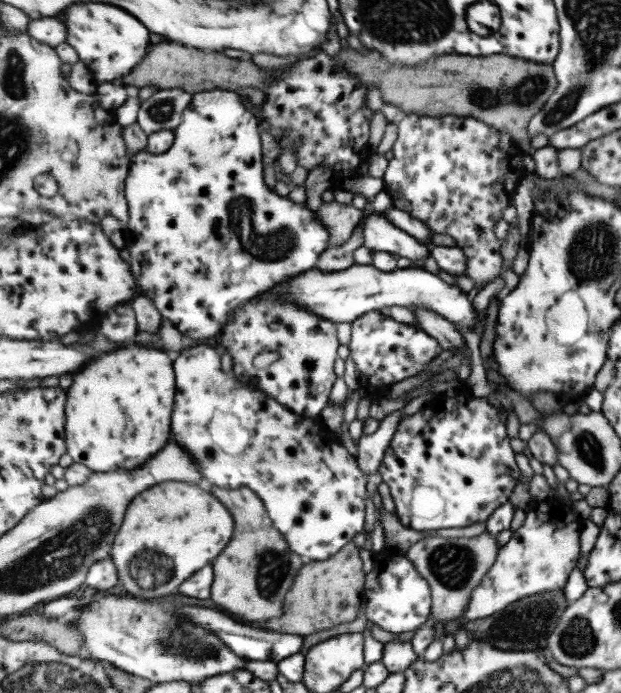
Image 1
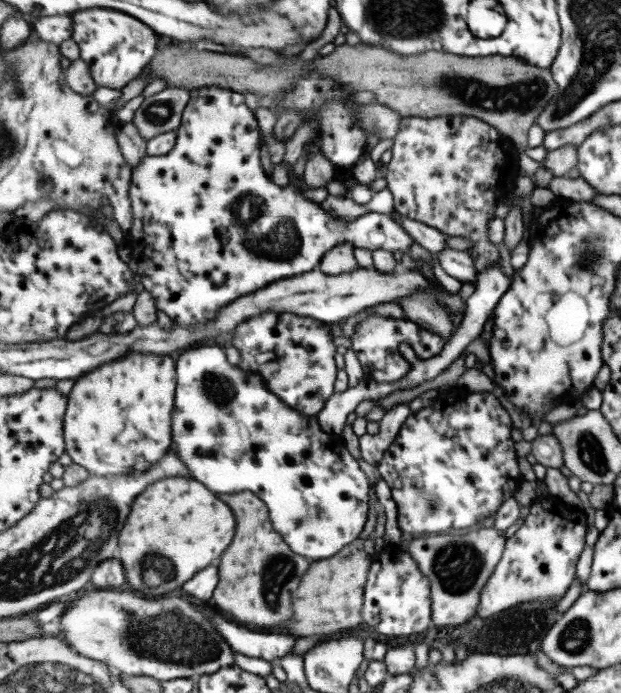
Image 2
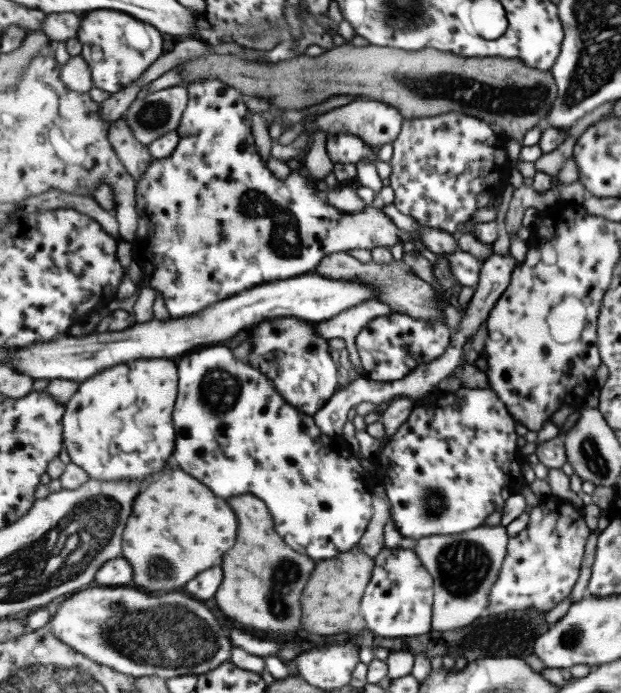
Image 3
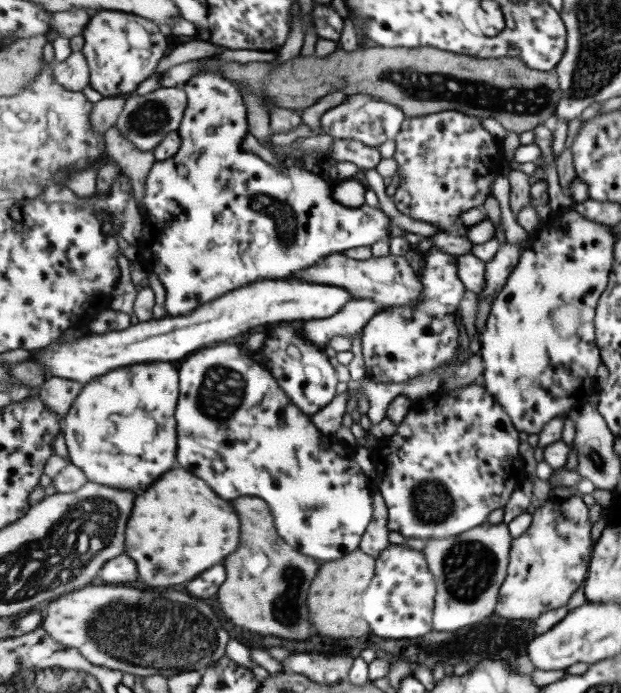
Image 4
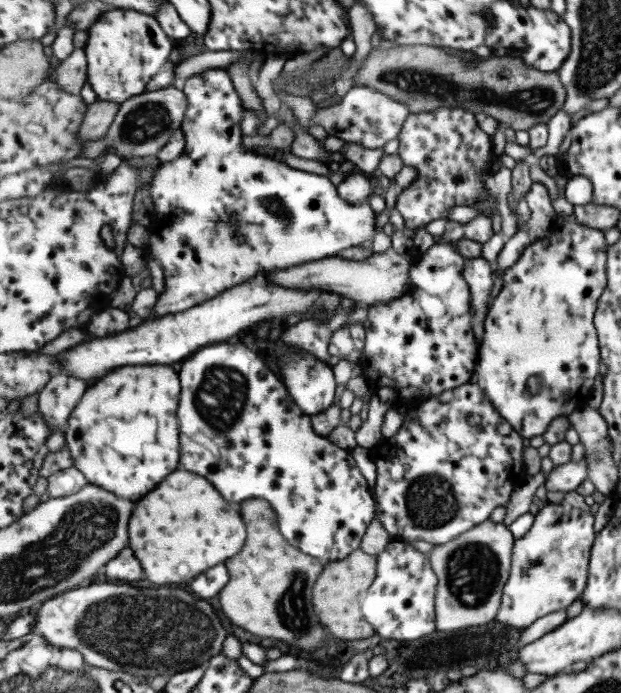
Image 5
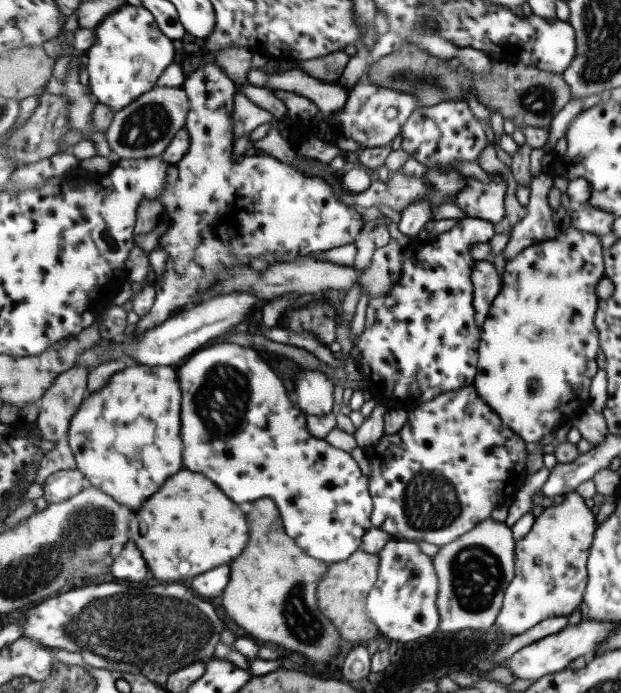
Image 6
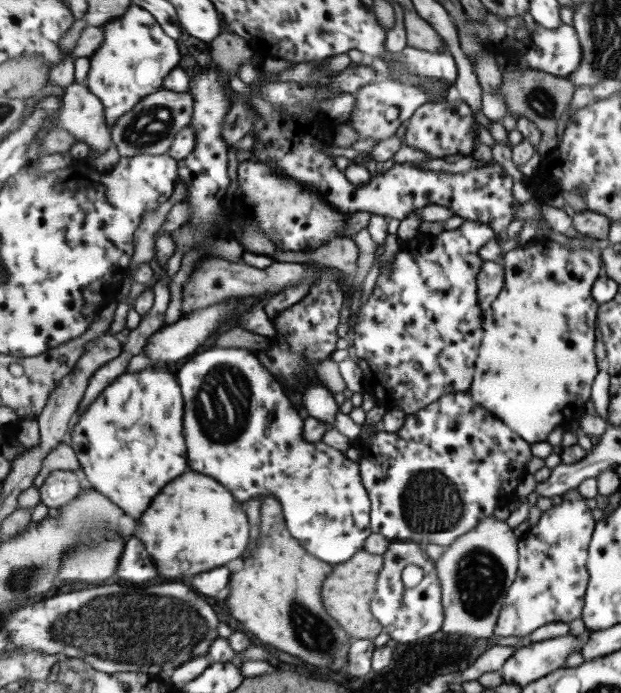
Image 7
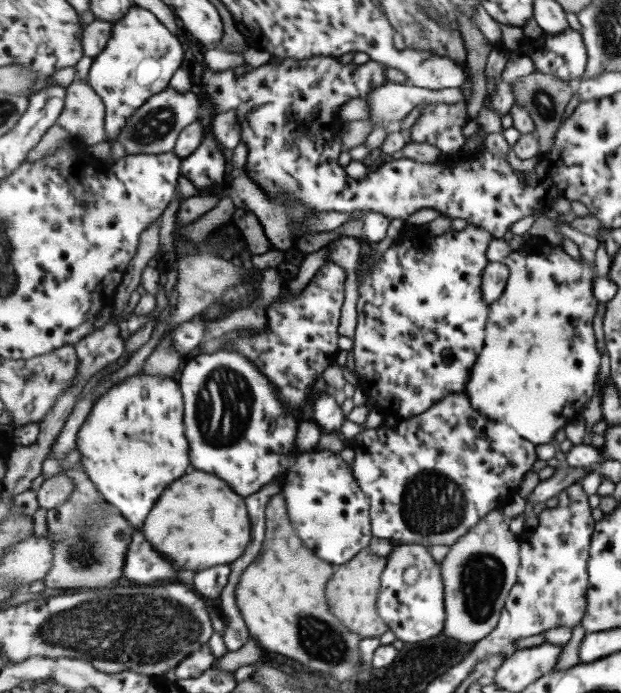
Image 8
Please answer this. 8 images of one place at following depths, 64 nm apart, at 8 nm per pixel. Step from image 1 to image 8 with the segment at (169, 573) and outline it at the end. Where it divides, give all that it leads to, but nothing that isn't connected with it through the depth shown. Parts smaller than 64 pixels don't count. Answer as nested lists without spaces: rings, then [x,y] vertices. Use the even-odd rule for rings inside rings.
[[[201,470],[185,474],[179,482],[173,482],[161,496],[153,518],[145,524],[143,534],[181,570],[207,570],[211,566],[229,564],[243,556],[251,542],[251,520],[246,497],[239,496],[229,484],[213,474]]]

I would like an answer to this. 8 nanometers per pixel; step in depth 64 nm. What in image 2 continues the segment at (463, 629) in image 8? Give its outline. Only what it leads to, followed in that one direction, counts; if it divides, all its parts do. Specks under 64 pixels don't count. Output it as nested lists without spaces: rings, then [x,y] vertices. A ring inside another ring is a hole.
[[[494,526],[465,535],[435,535],[412,540],[406,549],[421,572],[431,580],[435,626],[461,626],[477,616],[481,594],[489,584],[489,578],[496,573],[507,544],[505,530],[497,530]]]

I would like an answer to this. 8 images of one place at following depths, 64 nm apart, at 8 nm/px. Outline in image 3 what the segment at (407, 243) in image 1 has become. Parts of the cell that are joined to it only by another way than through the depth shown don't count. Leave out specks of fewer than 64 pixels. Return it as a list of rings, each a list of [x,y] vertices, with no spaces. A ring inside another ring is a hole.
[[[204,78],[197,82],[191,82],[187,86],[190,102],[188,108],[183,114],[181,125],[178,129],[178,134],[181,140],[177,145],[177,150],[171,154],[169,158],[154,158],[154,161],[149,164],[149,168],[143,174],[143,178],[136,183],[136,201],[137,210],[140,213],[139,230],[137,230],[137,238],[130,241],[133,247],[134,261],[141,268],[141,281],[147,287],[158,290],[165,299],[165,306],[171,313],[172,318],[187,318],[196,316],[203,309],[209,306],[216,305],[222,300],[227,300],[244,290],[249,290],[263,284],[265,282],[287,280],[293,277],[299,277],[302,274],[314,272],[328,254],[339,251],[355,250],[355,248],[364,248],[372,251],[378,246],[387,246],[393,248],[397,244],[407,246],[406,235],[399,226],[385,214],[382,210],[373,206],[368,206],[363,212],[357,214],[347,214],[343,210],[339,210],[326,198],[327,191],[323,187],[324,184],[312,178],[311,175],[305,177],[296,169],[291,170],[291,173],[286,179],[280,180],[275,177],[275,174],[267,168],[263,158],[260,156],[256,138],[253,135],[253,120],[251,120],[252,112],[247,104],[247,96],[241,91],[227,85],[222,80],[213,80]]]

